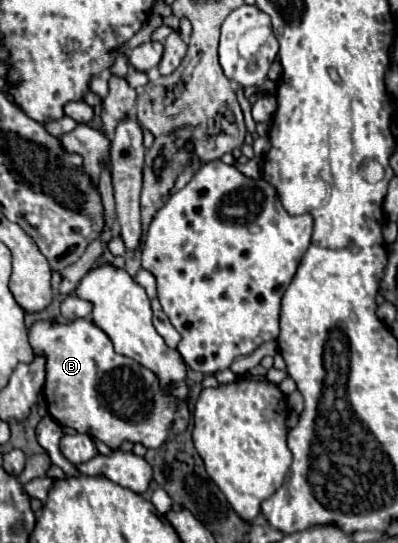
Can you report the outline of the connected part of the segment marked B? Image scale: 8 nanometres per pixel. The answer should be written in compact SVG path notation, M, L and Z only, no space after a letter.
M35 321L29 329L29 343L35 353L47 357L47 381L43 393L47 409L59 425L75 429L77 433L89 433L113 451L119 449L123 441L143 443L147 449L157 449L165 443L169 433L187 429L187 405L163 391L149 369L115 353L109 337L105 337L93 321Z

